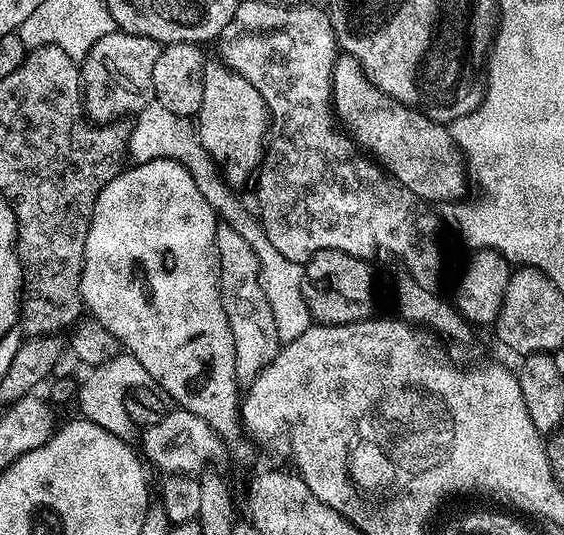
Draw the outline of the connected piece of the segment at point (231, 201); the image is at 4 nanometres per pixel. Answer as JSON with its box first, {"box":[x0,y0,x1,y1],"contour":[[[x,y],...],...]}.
{"box":[127,101,313,343],"contour":[[[153,101],[134,116],[132,123],[134,125],[131,135],[128,134],[127,137],[127,153],[130,160],[136,164],[148,163],[153,159],[175,159],[182,165],[196,182],[201,197],[209,202],[210,207],[220,217],[220,220],[236,229],[237,232],[243,233],[250,247],[257,253],[260,263],[260,279],[270,308],[273,309],[280,342],[286,343],[297,339],[313,323],[311,312],[303,297],[304,266],[289,260],[273,247],[266,228],[257,217],[256,220],[249,213],[244,203],[236,196],[238,194],[224,181],[219,167],[213,161],[212,155],[205,149],[198,130],[190,120],[176,116],[174,112],[165,109],[158,101]]]}

